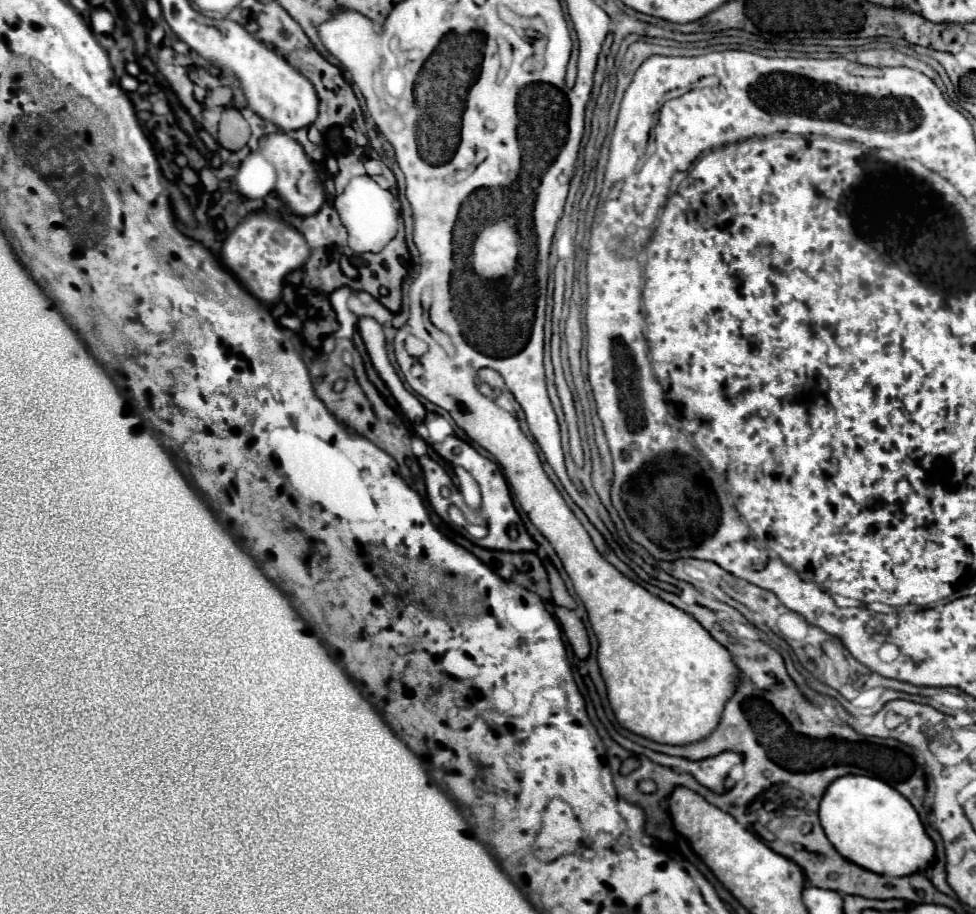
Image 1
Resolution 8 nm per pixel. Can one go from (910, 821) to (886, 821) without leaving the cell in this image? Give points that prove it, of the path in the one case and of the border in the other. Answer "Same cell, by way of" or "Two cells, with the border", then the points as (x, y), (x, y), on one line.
Same cell, by way of (898, 822)

